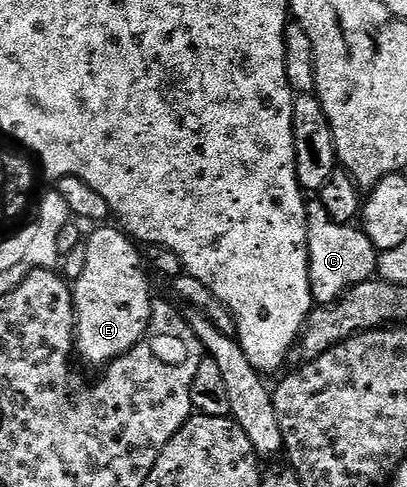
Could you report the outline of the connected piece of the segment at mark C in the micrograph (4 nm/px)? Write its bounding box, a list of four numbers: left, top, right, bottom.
[307,201,379,304]

